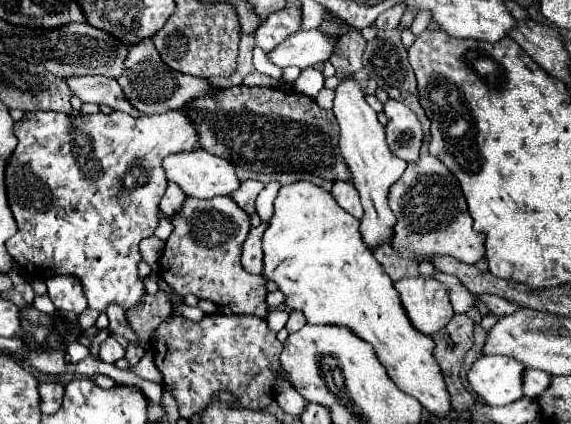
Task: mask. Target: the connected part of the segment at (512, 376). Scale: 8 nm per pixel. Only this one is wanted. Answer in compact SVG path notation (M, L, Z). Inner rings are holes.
M482 355L470 367L466 379L476 397L486 405L508 405L522 399L524 367L502 355Z

